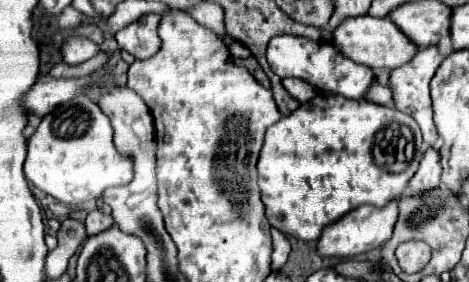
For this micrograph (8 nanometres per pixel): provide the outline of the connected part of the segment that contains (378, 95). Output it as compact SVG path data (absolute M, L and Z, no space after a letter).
M371 86L369 92L365 94L365 100L369 102L377 102L377 104L383 104L383 106L391 106L391 90L385 88L385 86Z

